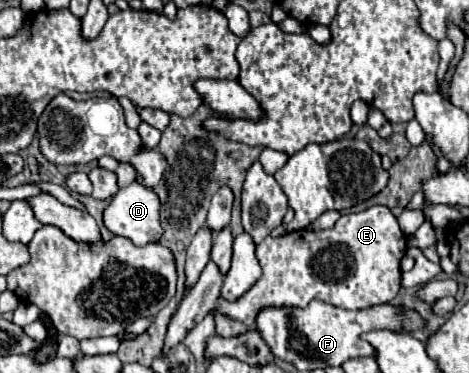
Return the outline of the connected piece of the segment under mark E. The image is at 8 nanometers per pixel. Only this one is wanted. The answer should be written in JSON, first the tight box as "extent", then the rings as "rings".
{"extent":[215,205,407,329],"rings":[[[373,205],[365,211],[343,215],[331,229],[299,229],[281,237],[267,237],[255,249],[263,269],[261,279],[235,303],[227,303],[219,297],[215,309],[231,319],[239,319],[251,329],[255,327],[257,313],[265,307],[307,307],[313,299],[343,309],[389,303],[401,289],[399,263],[405,249],[407,237],[397,217],[385,205]]]}

